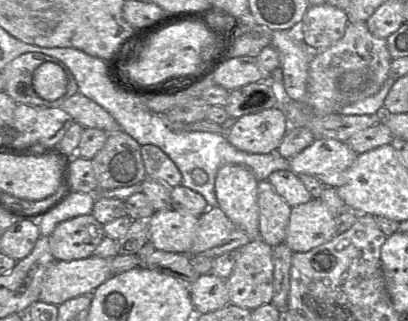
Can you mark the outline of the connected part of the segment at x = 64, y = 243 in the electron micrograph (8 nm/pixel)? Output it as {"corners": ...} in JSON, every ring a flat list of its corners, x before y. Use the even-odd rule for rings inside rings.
{"corners":[[86,214,59,223,48,239,56,260,71,261,92,256,104,236,103,225]]}

